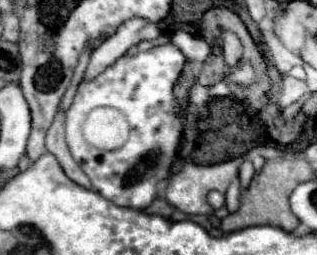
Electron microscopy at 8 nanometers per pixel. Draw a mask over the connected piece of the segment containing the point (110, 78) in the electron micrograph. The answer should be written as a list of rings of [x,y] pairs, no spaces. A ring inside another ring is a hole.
[[[157,45],[149,51],[139,51],[137,55],[119,57],[95,79],[83,81],[75,93],[65,119],[69,151],[91,179],[93,189],[107,195],[107,199],[115,205],[127,203],[127,207],[133,209],[147,209],[157,197],[157,185],[169,179],[171,165],[181,145],[185,121],[183,109],[173,91],[183,65],[185,57],[177,45]],[[97,107],[115,107],[127,117],[131,133],[123,147],[115,151],[101,151],[85,141],[85,119]]]

